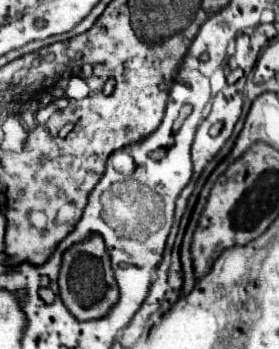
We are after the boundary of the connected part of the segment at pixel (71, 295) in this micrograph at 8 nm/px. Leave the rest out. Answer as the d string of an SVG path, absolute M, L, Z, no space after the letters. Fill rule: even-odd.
M93 234L87 242L71 246L63 254L61 272L59 272L59 294L65 308L79 320L99 320L109 314L109 310L119 302L119 286L113 276L111 260L105 250L105 242L101 236Z

